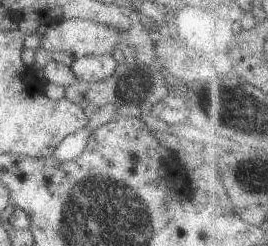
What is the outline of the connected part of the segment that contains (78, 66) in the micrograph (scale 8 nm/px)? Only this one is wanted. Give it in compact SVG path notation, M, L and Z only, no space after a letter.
M103 53L103 55L91 54L74 58L70 68L76 80L95 83L113 75L117 65L118 62L113 58L112 53Z

